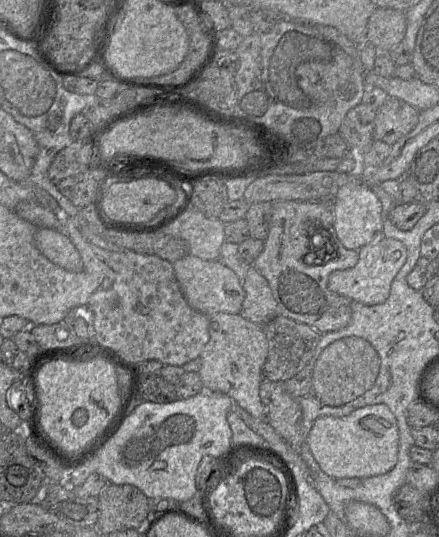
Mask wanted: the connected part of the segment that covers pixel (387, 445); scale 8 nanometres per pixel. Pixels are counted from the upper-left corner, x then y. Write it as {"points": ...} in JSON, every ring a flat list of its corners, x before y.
{"points":[[367,405,345,417,319,417,305,443,320,470,334,480,383,475,391,471,398,460,397,420,387,405]]}

